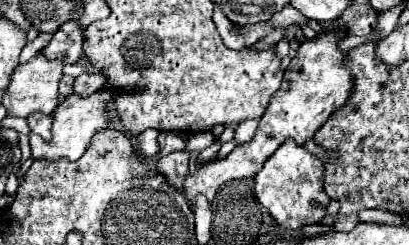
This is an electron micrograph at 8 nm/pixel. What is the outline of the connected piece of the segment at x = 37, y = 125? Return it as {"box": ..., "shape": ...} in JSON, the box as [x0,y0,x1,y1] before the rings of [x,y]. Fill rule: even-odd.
{"box":[27,113,52,141],"shape":[[[34,113],[27,117],[27,124],[29,129],[41,136],[45,141],[51,140],[51,125],[52,121],[49,119],[49,116],[43,115],[41,113]]]}

